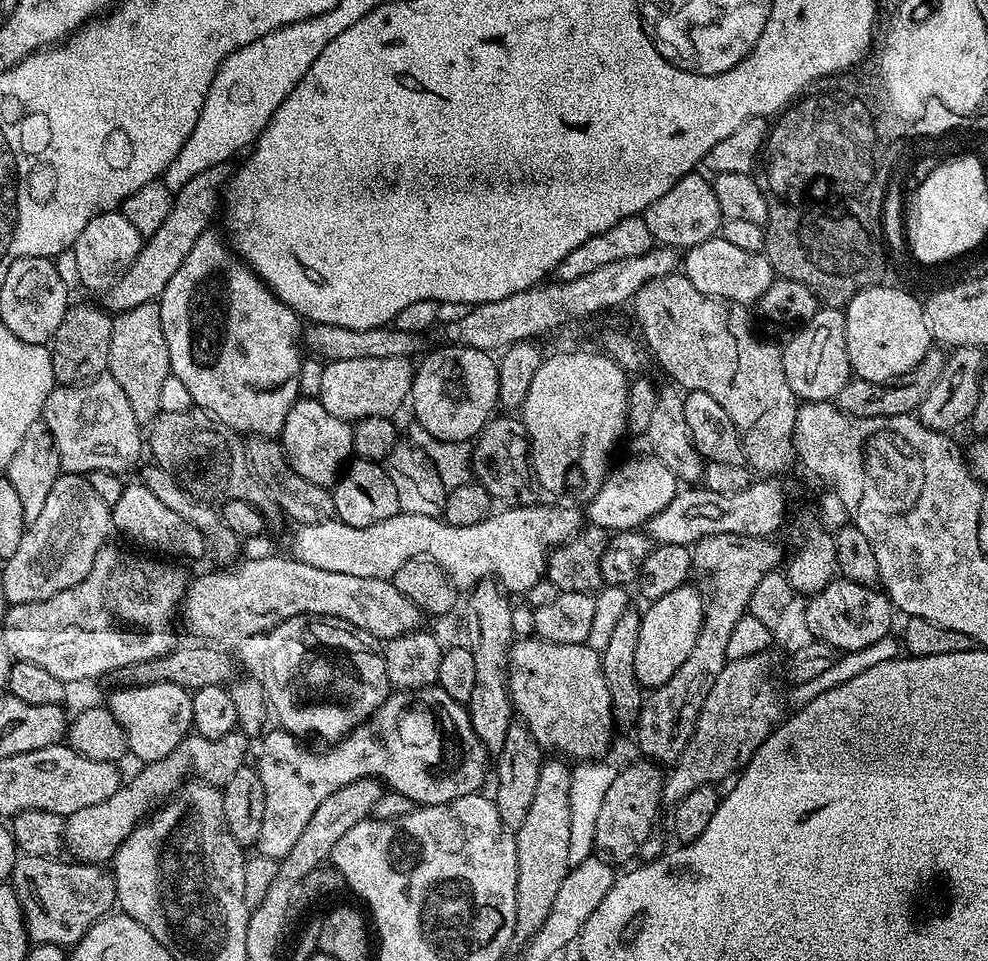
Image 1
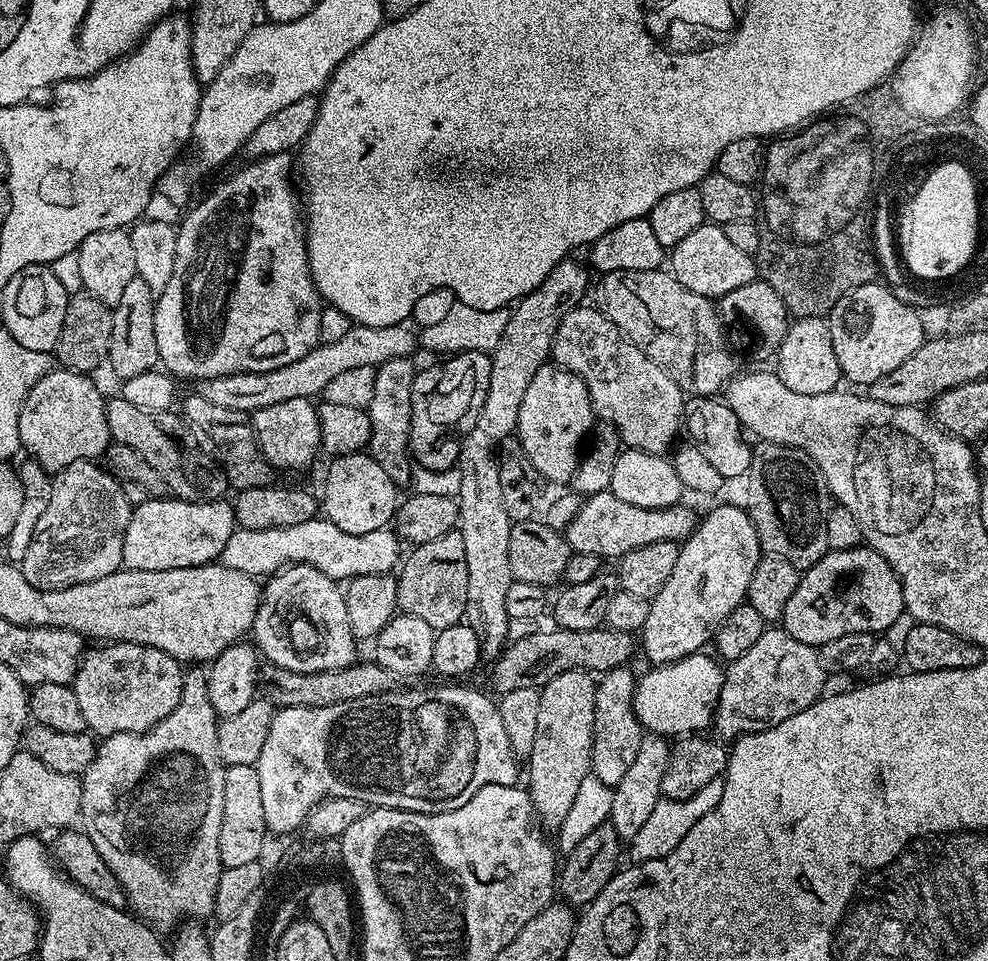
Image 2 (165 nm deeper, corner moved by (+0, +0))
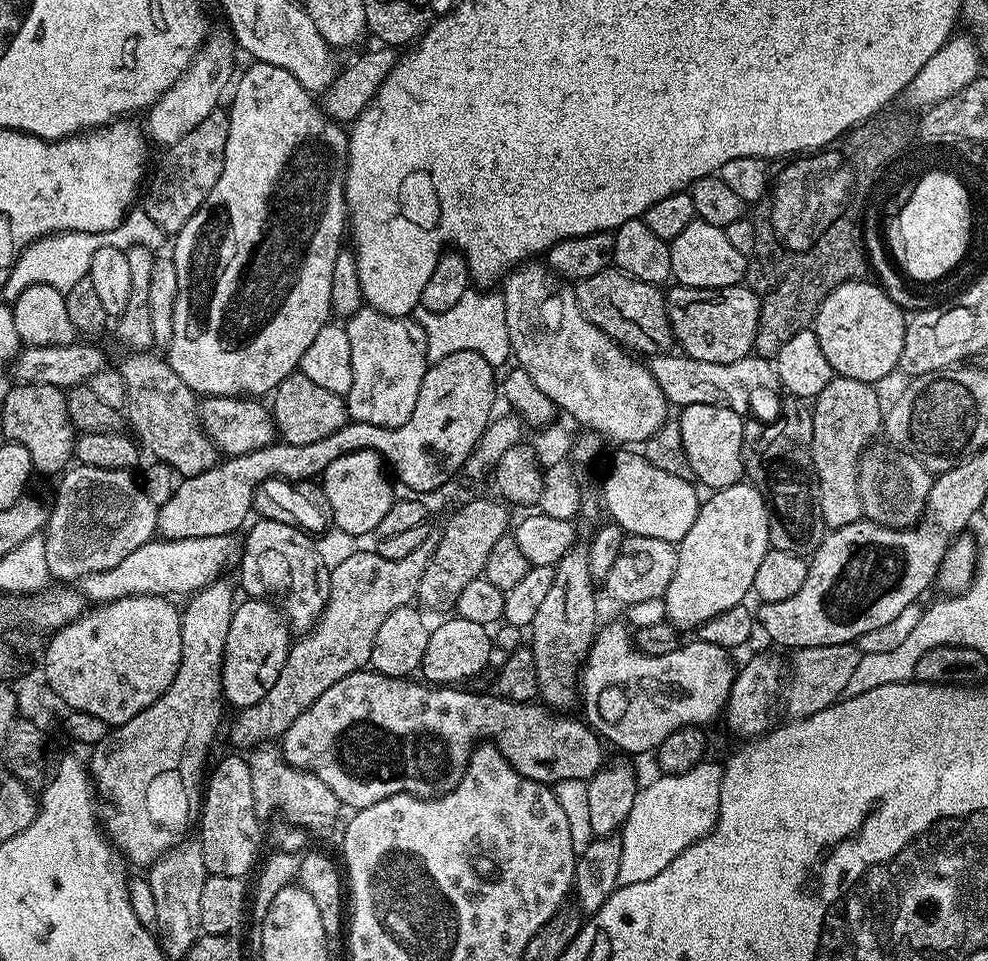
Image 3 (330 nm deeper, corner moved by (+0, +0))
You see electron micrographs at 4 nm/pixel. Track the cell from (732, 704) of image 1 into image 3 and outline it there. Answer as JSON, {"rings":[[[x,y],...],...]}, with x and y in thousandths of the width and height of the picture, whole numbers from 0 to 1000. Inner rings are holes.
{"rings":[[[865,669],[845,670],[840,673],[816,673],[807,675],[803,680],[802,703],[799,712],[797,709],[791,722],[791,728],[794,724],[794,737],[799,744],[798,747],[807,749],[823,745],[830,739],[838,737],[839,734],[845,733],[846,729],[851,727],[852,720],[854,716],[856,716],[859,707],[862,706],[871,682],[869,671]]]}

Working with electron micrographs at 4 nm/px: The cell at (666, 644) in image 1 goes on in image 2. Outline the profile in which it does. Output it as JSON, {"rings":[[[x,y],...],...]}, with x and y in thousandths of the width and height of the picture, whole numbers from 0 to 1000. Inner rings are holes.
{"rings":[[[729,524],[718,531],[705,544],[696,561],[688,566],[686,586],[682,588],[682,597],[678,597],[674,610],[666,614],[666,618],[656,630],[654,647],[650,655],[650,678],[660,693],[681,691],[695,683],[710,677],[713,669],[724,663],[727,651],[747,630],[754,627],[759,610],[759,601],[767,589],[771,575],[765,545],[758,539],[756,532],[745,524]]]}

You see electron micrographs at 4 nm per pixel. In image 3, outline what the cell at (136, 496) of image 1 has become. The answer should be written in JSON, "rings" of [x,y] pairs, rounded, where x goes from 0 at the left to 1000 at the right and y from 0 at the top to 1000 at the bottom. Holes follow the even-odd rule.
{"rings":[[[464,364],[464,368],[455,368],[455,373],[447,373],[447,377],[434,379],[433,388],[427,393],[427,406],[423,406],[423,418],[419,418],[419,431],[415,431],[407,443],[370,447],[367,441],[353,439],[331,456],[310,460],[310,464],[276,460],[253,472],[224,478],[219,486],[199,495],[185,496],[172,522],[161,525],[159,555],[167,562],[217,560],[242,555],[242,549],[248,548],[251,533],[253,537],[256,532],[255,515],[265,502],[278,495],[297,502],[316,499],[319,495],[321,498],[327,496],[330,485],[334,485],[338,477],[362,468],[382,470],[399,495],[401,490],[400,498],[405,498],[414,508],[414,513],[449,508],[452,499],[469,488],[470,478],[480,468],[499,436],[502,412],[504,416],[504,391],[502,395],[498,387],[501,387],[500,380],[492,377],[488,368],[480,368],[480,364]]]}

